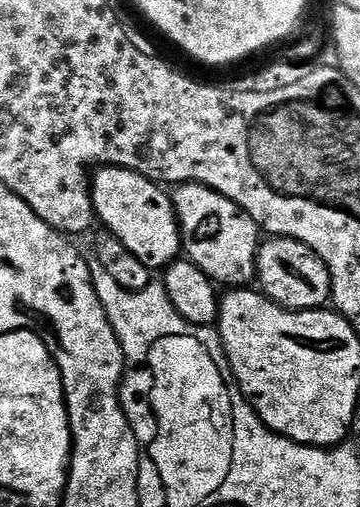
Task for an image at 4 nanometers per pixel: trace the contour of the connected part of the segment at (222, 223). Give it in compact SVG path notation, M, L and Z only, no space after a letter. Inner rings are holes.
M212 193L206 199L209 204L203 210L203 217L208 221L207 225L214 231L201 231L197 237L188 238L187 257L198 269L208 275L214 282L229 285L225 287L245 287L249 280L256 278L259 273L259 246L263 237L257 228L257 224L234 205L226 197L220 197L217 193Z

